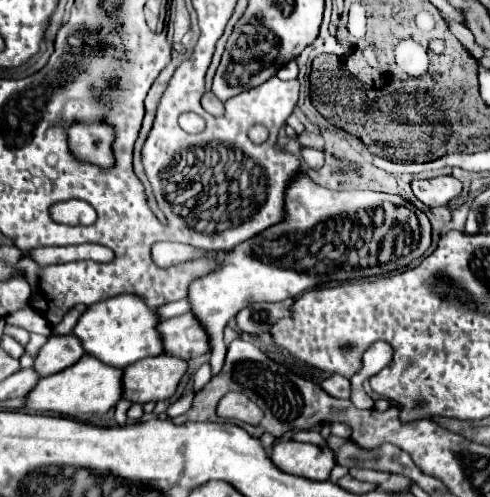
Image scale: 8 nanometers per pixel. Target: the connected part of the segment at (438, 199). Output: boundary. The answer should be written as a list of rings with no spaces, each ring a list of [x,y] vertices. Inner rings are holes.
[[[440,176],[440,178],[432,178],[432,180],[414,180],[412,192],[428,208],[446,206],[454,198],[460,196],[462,184],[454,176]]]

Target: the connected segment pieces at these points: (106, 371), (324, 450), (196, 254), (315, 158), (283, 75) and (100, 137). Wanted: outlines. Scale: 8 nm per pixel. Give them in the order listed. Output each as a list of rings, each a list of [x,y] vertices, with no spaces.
[[[82,356],[74,366],[42,378],[28,394],[28,412],[56,412],[70,418],[84,420],[88,414],[106,414],[122,398],[122,370],[98,364],[94,356]]]
[[[294,440],[276,442],[270,458],[282,472],[308,480],[328,480],[332,468],[336,466],[334,452],[328,446]]]
[[[158,242],[151,248],[151,257],[154,263],[160,268],[167,268],[178,262],[188,262],[192,258],[202,258],[208,252],[196,250],[186,244],[176,244],[176,242]]]
[[[303,147],[301,157],[306,167],[311,169],[318,169],[324,163],[324,154],[320,150]]]
[[[290,60],[286,66],[282,66],[282,68],[278,70],[276,76],[278,76],[280,80],[294,80],[294,78],[298,76],[298,66],[296,66],[296,62]]]
[[[92,122],[92,124],[72,124],[68,130],[68,148],[72,156],[80,162],[96,164],[100,168],[114,166],[114,128],[106,122]]]

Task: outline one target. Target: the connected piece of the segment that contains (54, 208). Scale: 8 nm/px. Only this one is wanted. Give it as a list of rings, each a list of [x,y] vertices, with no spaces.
[[[66,200],[66,202],[56,202],[50,206],[50,216],[54,222],[60,224],[70,224],[70,226],[90,226],[96,220],[96,212],[88,202],[78,202],[78,200]]]

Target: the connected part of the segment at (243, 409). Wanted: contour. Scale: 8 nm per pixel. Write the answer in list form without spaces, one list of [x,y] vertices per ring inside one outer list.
[[[230,392],[220,400],[218,416],[224,420],[242,420],[256,426],[262,420],[262,410],[248,396],[242,396],[240,392]]]

